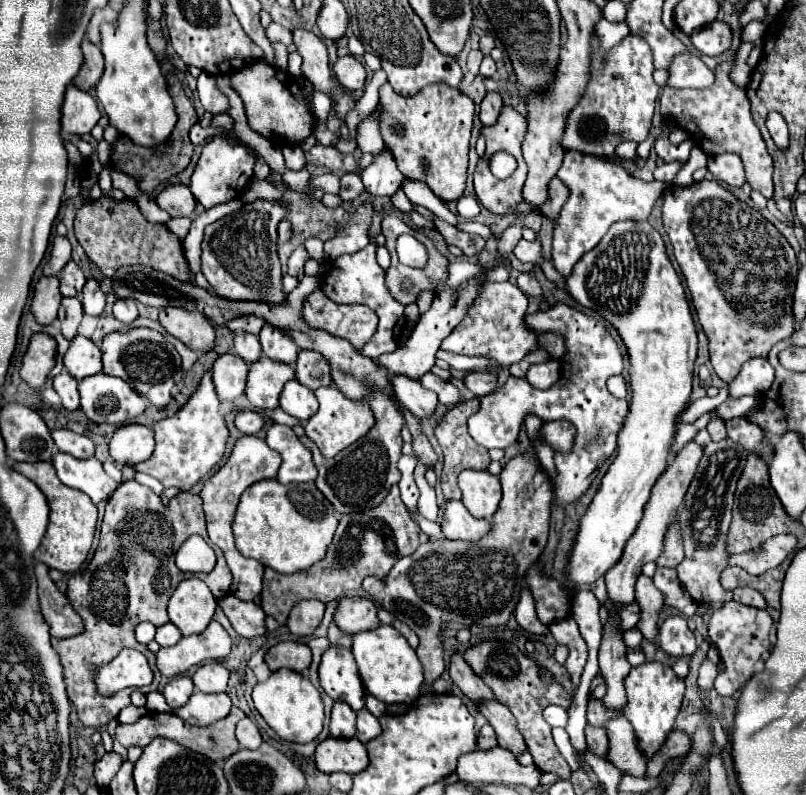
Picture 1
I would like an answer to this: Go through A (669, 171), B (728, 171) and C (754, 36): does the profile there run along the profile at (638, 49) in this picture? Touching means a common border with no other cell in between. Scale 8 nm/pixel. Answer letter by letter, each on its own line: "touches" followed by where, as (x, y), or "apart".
A: apart
B: apart
C: apart

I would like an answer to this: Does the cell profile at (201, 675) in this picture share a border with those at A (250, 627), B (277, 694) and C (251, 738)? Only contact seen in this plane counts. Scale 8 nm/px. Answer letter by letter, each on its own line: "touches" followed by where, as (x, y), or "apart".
A: apart
B: apart
C: apart

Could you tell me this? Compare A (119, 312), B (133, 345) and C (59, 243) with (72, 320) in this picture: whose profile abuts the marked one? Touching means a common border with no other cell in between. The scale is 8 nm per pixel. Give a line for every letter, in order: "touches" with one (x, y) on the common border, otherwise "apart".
A: apart
B: apart
C: apart

